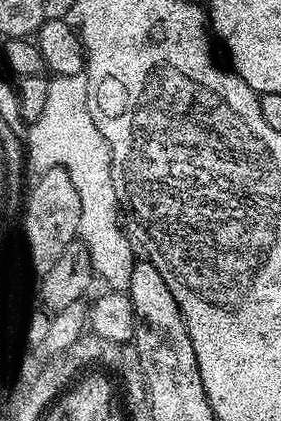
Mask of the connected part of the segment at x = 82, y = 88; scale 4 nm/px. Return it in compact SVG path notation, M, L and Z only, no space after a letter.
M84 74L49 78L43 112L39 120L28 127L27 162L37 172L58 166L67 172L67 176L71 176L71 184L75 184L75 192L79 192L81 209L77 232L90 253L93 273L106 282L109 290L128 291L135 246L119 217L115 184L111 180L111 148L107 140L103 140L103 132L95 126L91 108L87 108L87 80Z

